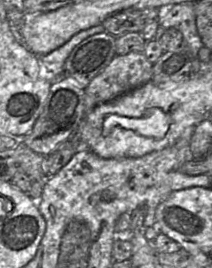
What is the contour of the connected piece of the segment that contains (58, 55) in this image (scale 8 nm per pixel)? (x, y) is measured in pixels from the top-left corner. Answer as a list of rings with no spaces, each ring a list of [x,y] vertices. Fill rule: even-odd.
[[[95,26],[86,30],[82,30],[72,36],[66,43],[52,52],[40,56],[40,77],[53,82],[64,74],[65,62],[78,45],[78,42],[90,37],[95,32]]]

